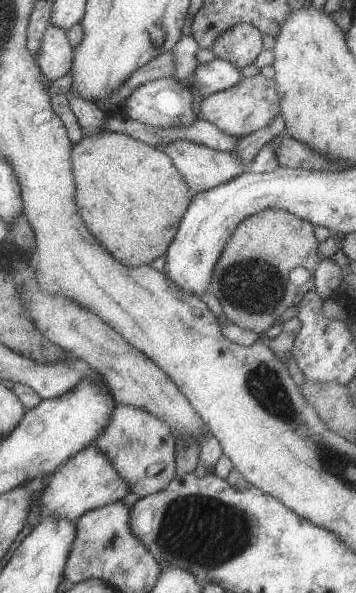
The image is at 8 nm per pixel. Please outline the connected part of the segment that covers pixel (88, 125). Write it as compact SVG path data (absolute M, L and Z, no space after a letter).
M73 91L67 93L67 101L79 121L79 127L83 129L83 135L91 137L91 135L97 135L99 131L103 131L103 123L107 119L105 119L105 113L99 111L99 105L95 105L95 101L79 97L79 93L73 93Z

